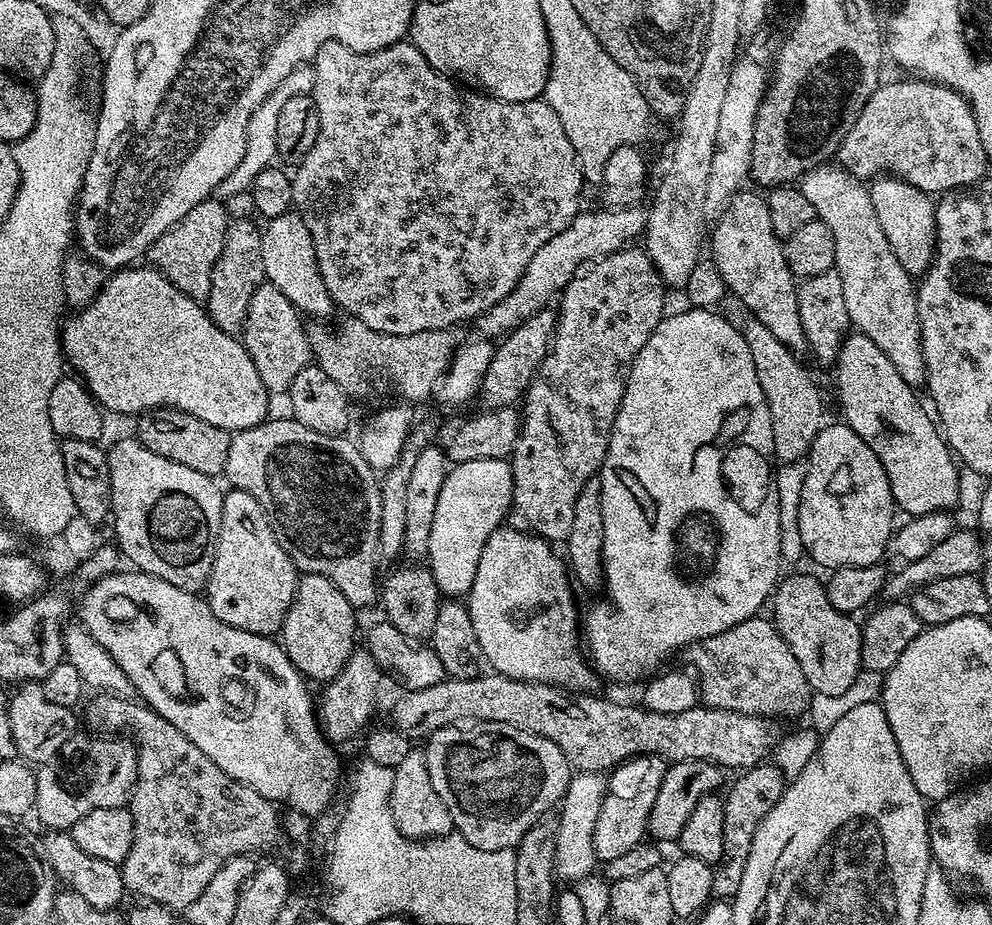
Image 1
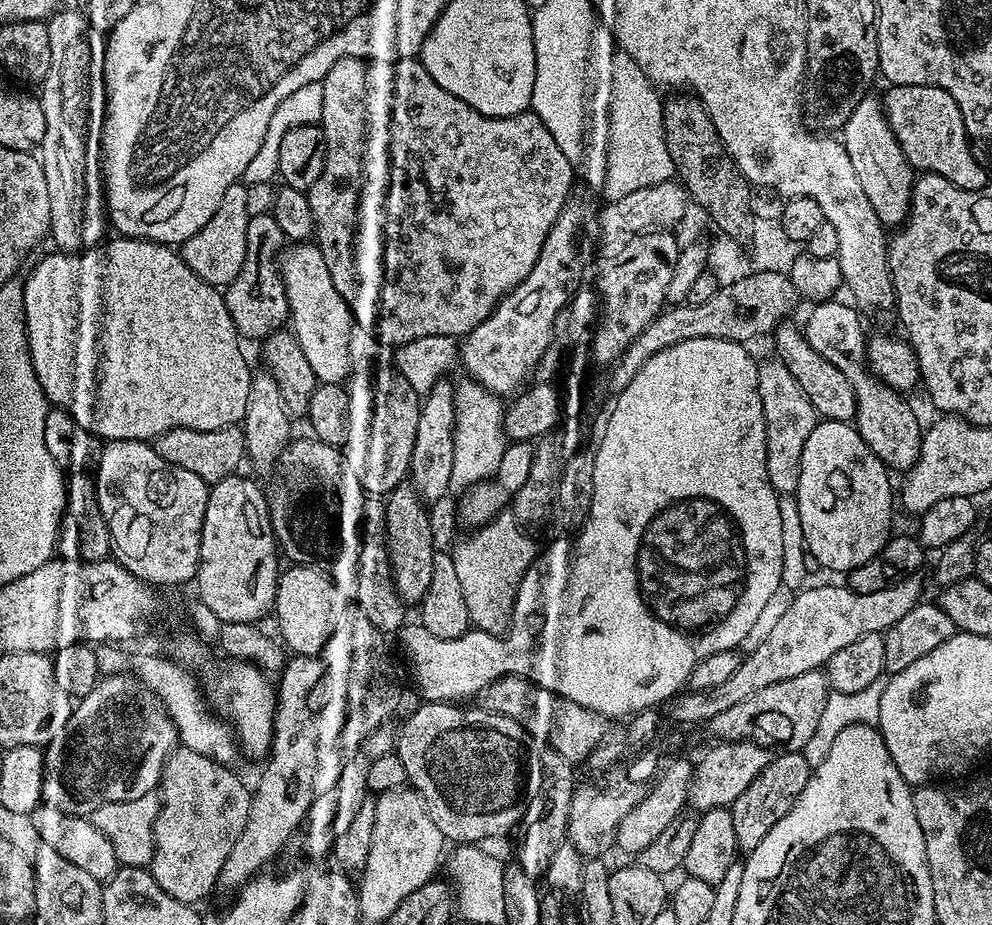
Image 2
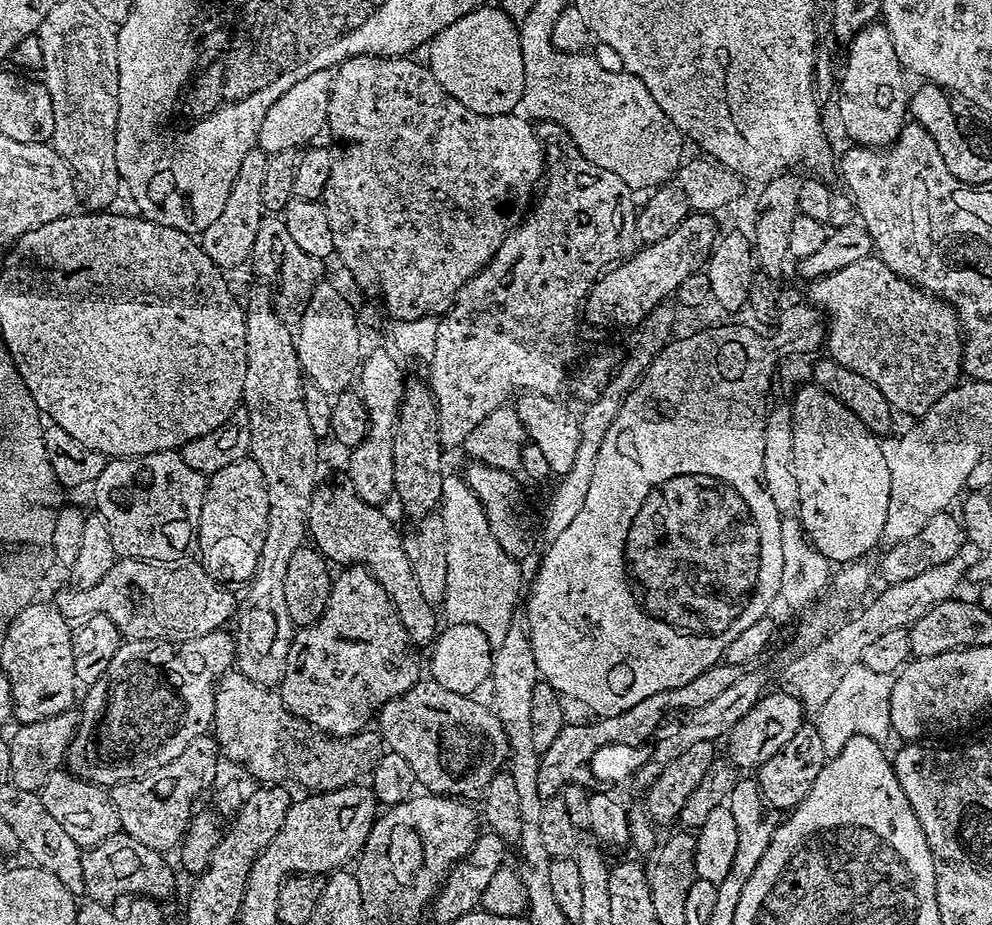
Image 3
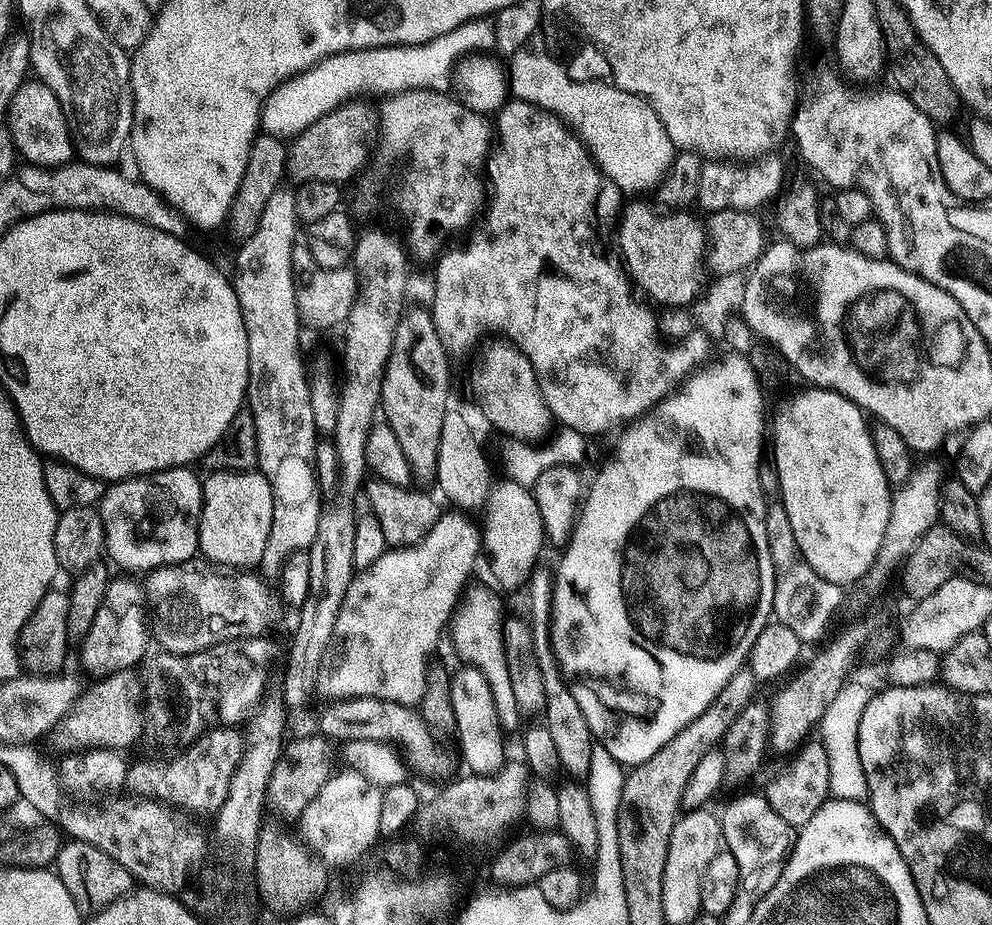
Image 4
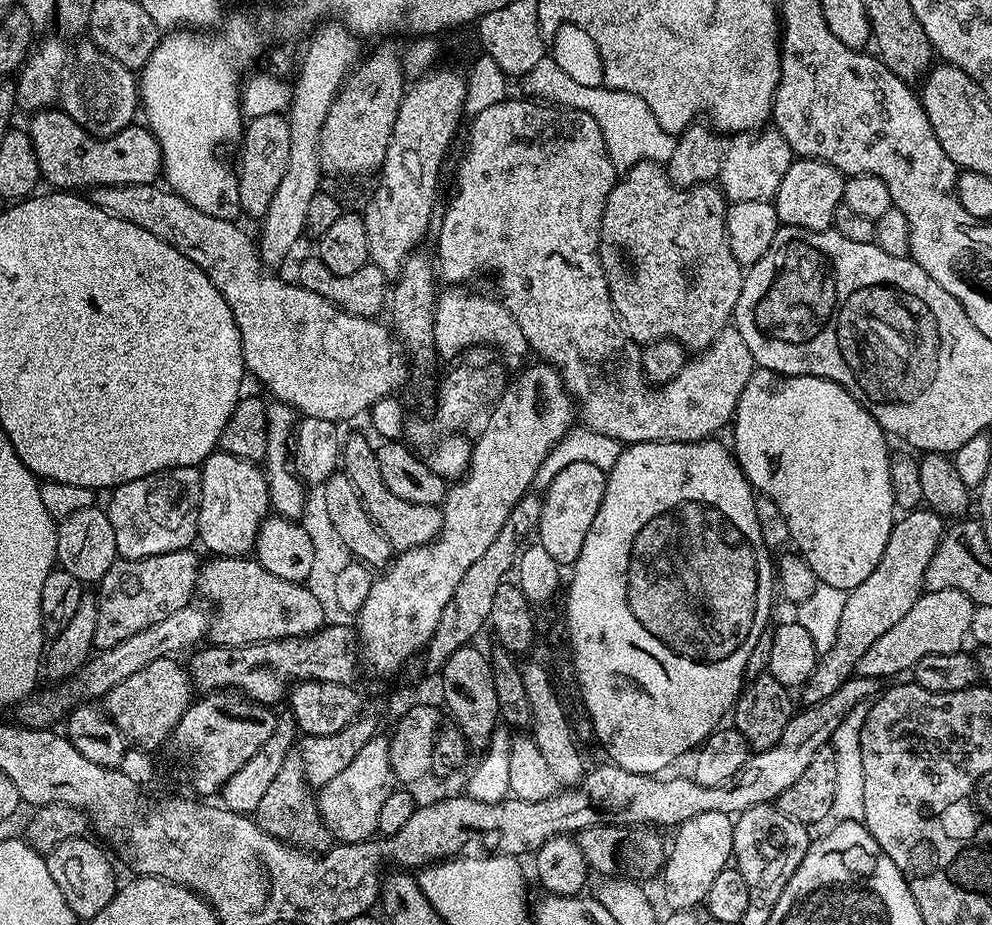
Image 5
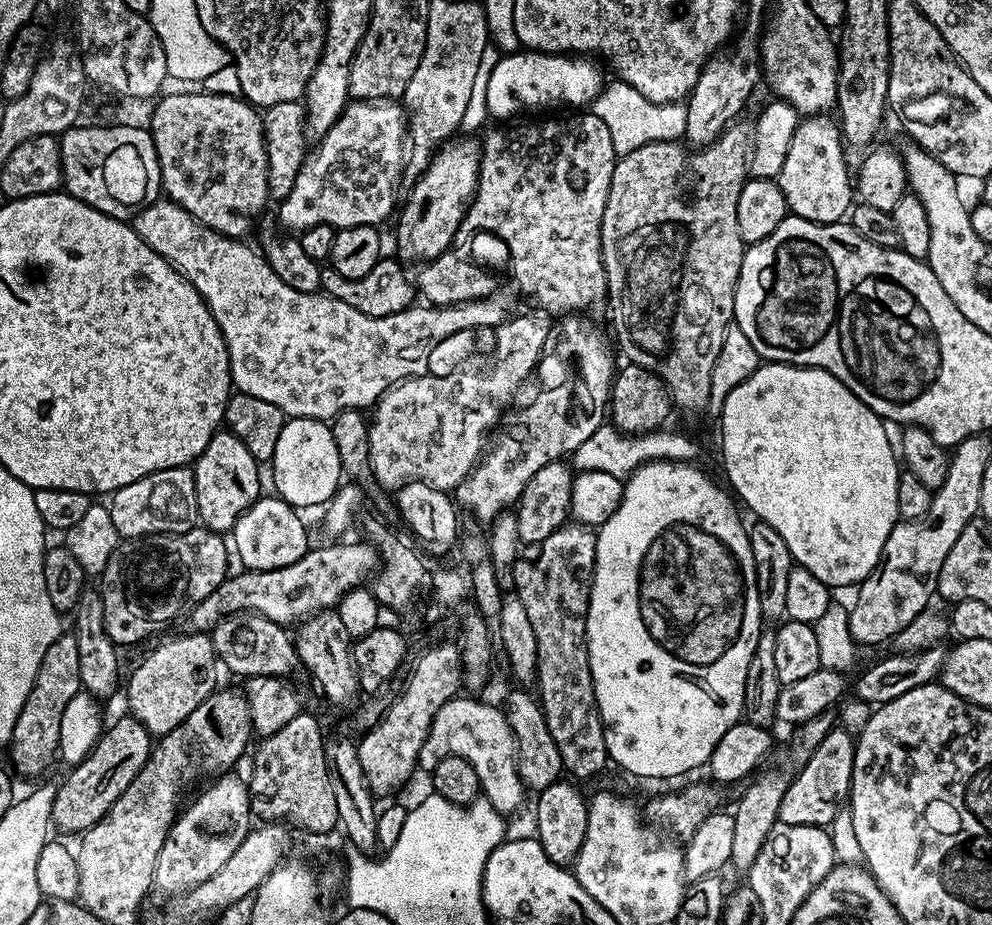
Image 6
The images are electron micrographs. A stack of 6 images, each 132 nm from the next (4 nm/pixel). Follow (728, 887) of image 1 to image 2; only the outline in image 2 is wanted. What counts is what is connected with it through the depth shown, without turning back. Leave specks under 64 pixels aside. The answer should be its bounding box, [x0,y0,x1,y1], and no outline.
[730,751,813,853]

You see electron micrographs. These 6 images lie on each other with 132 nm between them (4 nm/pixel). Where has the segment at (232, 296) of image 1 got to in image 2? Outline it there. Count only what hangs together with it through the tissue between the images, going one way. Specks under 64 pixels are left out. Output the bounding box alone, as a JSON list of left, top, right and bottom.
[223,214,289,341]

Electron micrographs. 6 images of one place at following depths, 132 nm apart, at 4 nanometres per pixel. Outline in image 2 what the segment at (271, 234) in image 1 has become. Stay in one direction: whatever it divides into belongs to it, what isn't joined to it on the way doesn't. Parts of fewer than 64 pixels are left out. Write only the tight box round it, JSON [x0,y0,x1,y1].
[278,242,366,383]

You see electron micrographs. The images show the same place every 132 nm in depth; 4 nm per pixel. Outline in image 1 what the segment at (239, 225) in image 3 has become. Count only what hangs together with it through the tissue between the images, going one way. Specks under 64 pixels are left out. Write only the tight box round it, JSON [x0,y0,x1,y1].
[146,199,229,302]

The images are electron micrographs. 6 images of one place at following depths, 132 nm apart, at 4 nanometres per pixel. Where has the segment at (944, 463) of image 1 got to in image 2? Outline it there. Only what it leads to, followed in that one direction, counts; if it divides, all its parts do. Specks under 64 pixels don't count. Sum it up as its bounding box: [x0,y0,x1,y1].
[802,298,924,472]

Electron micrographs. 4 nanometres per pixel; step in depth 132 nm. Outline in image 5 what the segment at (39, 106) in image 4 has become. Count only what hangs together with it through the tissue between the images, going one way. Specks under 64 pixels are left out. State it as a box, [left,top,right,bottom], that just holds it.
[26,106,161,189]

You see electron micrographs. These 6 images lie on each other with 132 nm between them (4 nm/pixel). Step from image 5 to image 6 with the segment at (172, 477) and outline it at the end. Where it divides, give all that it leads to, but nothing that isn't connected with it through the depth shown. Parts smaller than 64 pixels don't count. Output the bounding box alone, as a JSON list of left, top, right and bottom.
[106,467,198,540]

